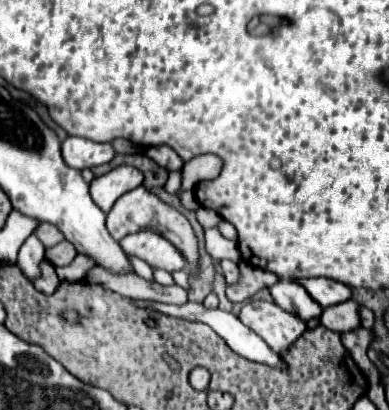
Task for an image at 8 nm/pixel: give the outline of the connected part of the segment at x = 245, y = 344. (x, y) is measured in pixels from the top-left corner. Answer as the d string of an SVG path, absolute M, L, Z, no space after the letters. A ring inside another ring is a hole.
M132 299L132 301L136 303L136 307L152 309L152 311L156 311L156 313L164 313L164 315L172 315L172 317L182 317L182 319L190 319L190 321L202 321L202 323L210 325L212 329L216 329L216 333L226 341L226 345L228 345L232 351L236 351L238 355L242 355L242 357L246 357L246 359L250 359L250 361L258 361L258 363L264 363L264 365L272 365L272 367L276 367L276 369L284 369L280 357L278 357L276 353L270 353L268 345L266 345L260 337L256 337L256 333L250 333L250 329L248 329L246 325L242 325L240 319L238 319L236 315L232 315L232 313L226 313L226 311L220 311L220 309L216 309L216 311L204 309L202 303L192 303L192 301L190 301L188 305L180 305L180 307L178 307L178 305L164 305L164 303L156 303L156 301L146 301L146 299Z

